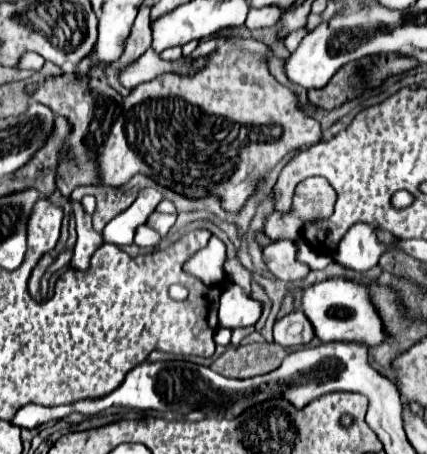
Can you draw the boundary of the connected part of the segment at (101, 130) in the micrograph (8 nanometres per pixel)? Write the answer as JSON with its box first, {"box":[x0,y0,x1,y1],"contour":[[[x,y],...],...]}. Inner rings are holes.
{"box":[26,37,320,213],"contour":[[[230,37],[226,41],[222,41],[218,45],[218,49],[212,53],[212,59],[208,63],[206,69],[202,69],[200,73],[192,75],[192,77],[180,77],[180,75],[174,75],[174,73],[166,73],[166,75],[160,75],[156,77],[154,81],[150,83],[142,83],[138,85],[136,89],[130,91],[130,95],[122,97],[116,89],[112,89],[104,79],[98,79],[98,77],[90,77],[90,75],[76,75],[76,73],[64,73],[64,75],[52,75],[48,77],[42,85],[28,85],[26,87],[26,93],[38,101],[38,103],[44,103],[48,105],[56,115],[66,115],[72,123],[72,133],[70,137],[66,139],[66,145],[62,149],[62,163],[60,163],[60,169],[58,169],[58,191],[68,197],[72,193],[72,189],[76,185],[84,185],[84,183],[98,183],[102,181],[104,185],[112,185],[112,187],[120,187],[124,185],[132,173],[148,173],[156,183],[164,185],[164,187],[172,187],[176,193],[182,193],[186,197],[206,197],[206,195],[218,195],[222,199],[222,207],[236,213],[242,205],[244,205],[244,199],[248,199],[254,191],[254,181],[258,177],[262,177],[264,173],[268,173],[288,151],[292,149],[300,149],[304,145],[312,145],[312,143],[318,143],[320,141],[320,123],[312,117],[308,117],[300,105],[298,105],[298,97],[296,93],[292,93],[288,87],[280,85],[274,75],[268,71],[268,57],[272,55],[270,47],[264,45],[262,41],[256,41],[256,39],[242,39],[242,37]]]}

